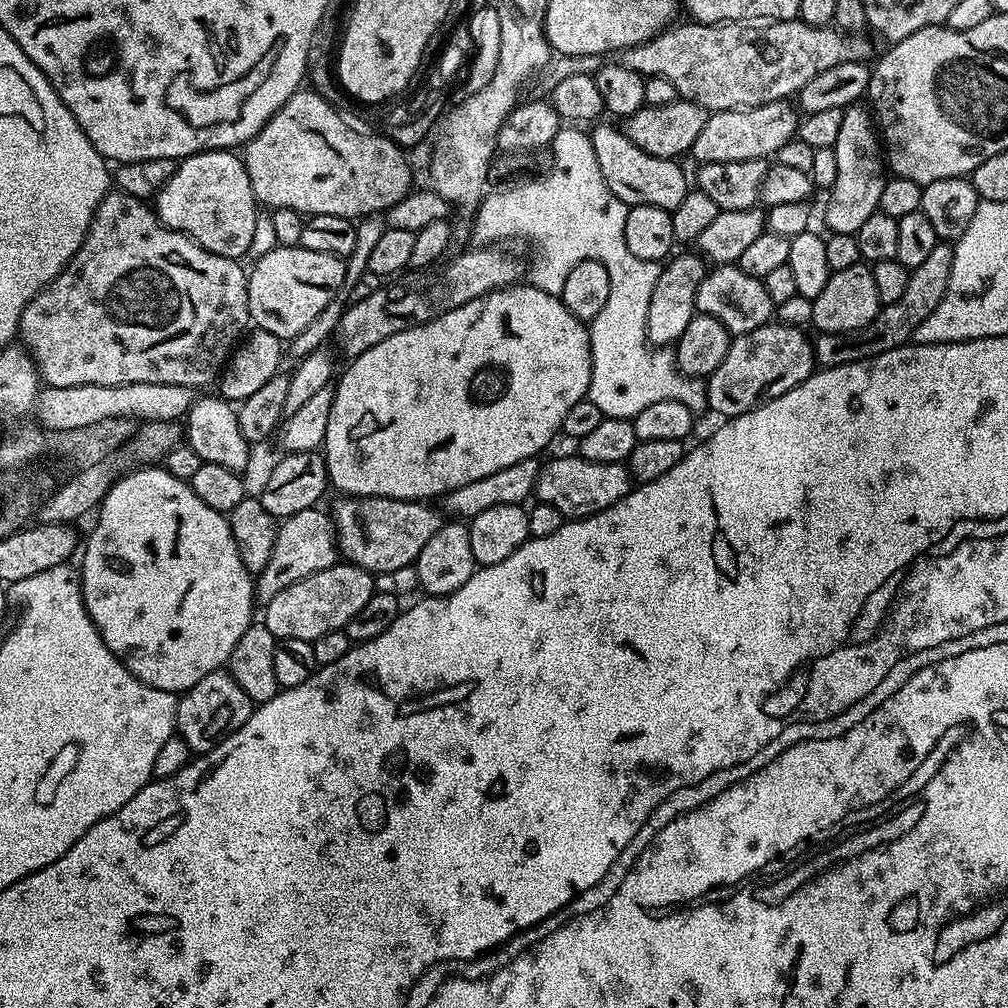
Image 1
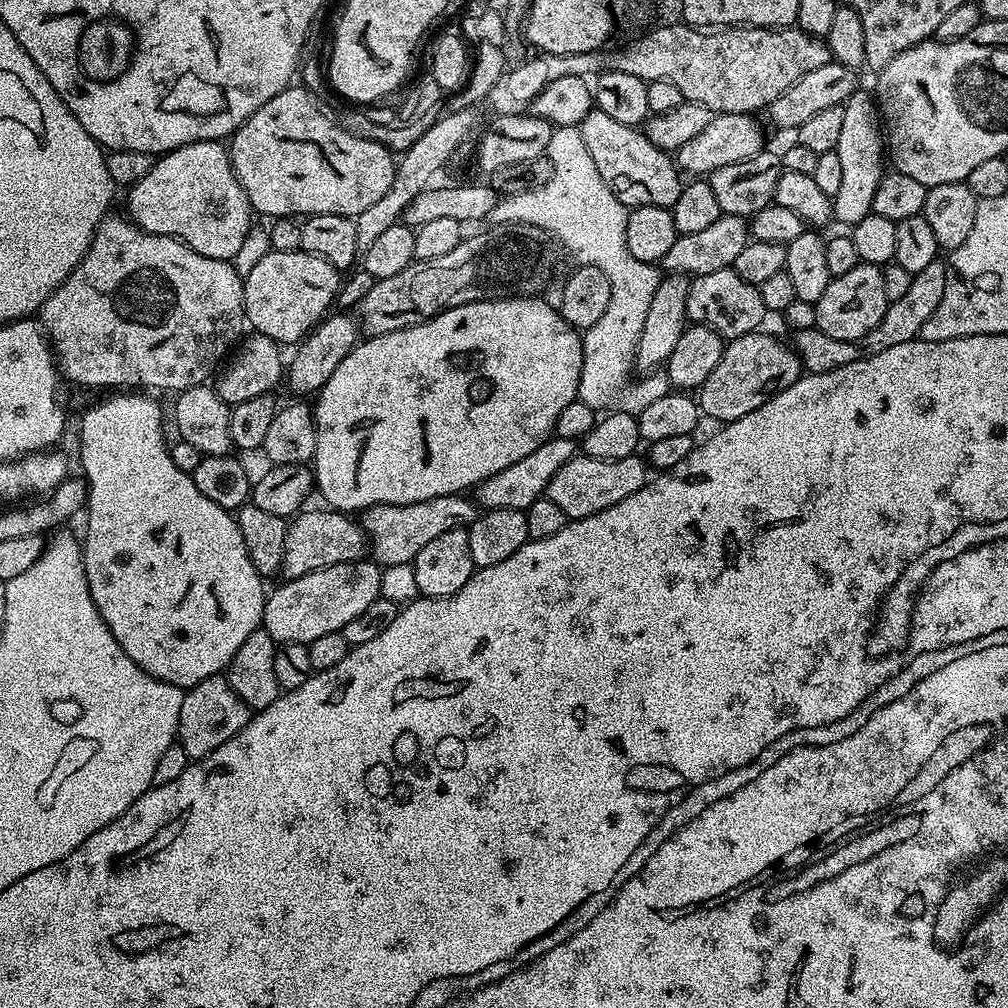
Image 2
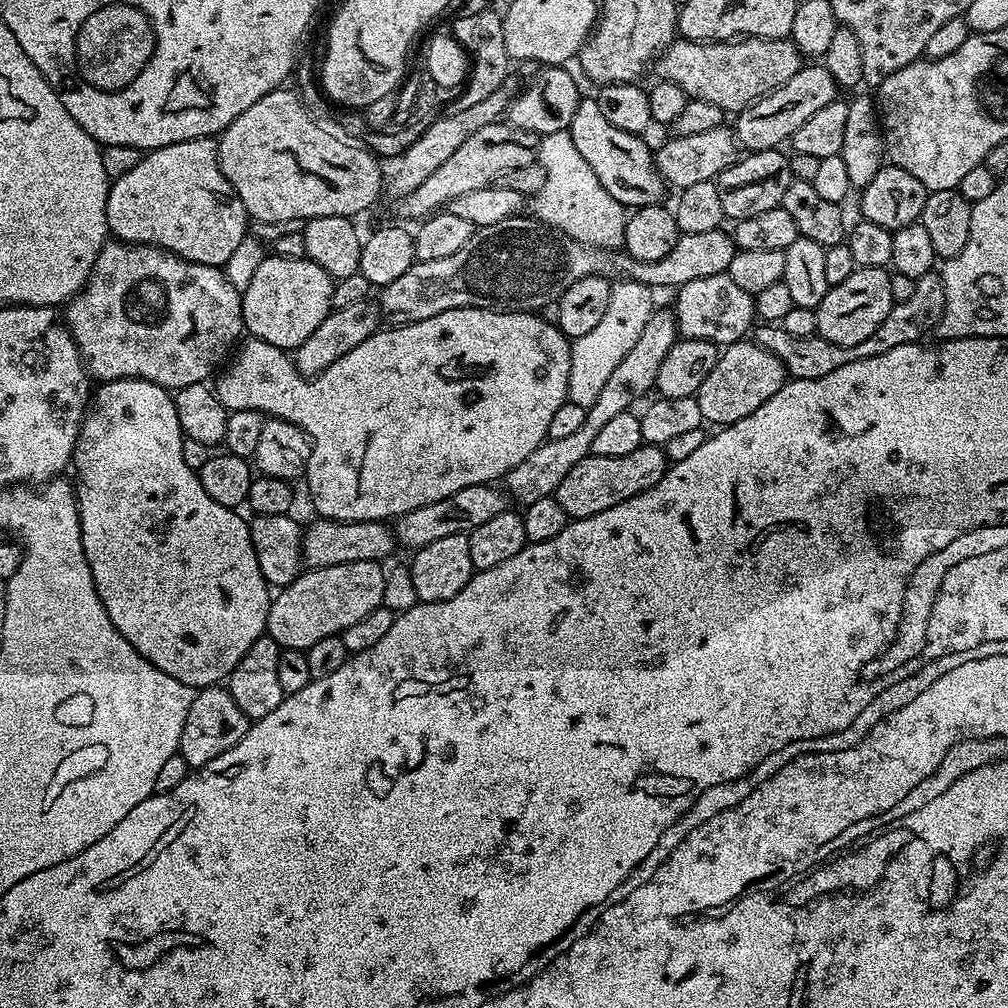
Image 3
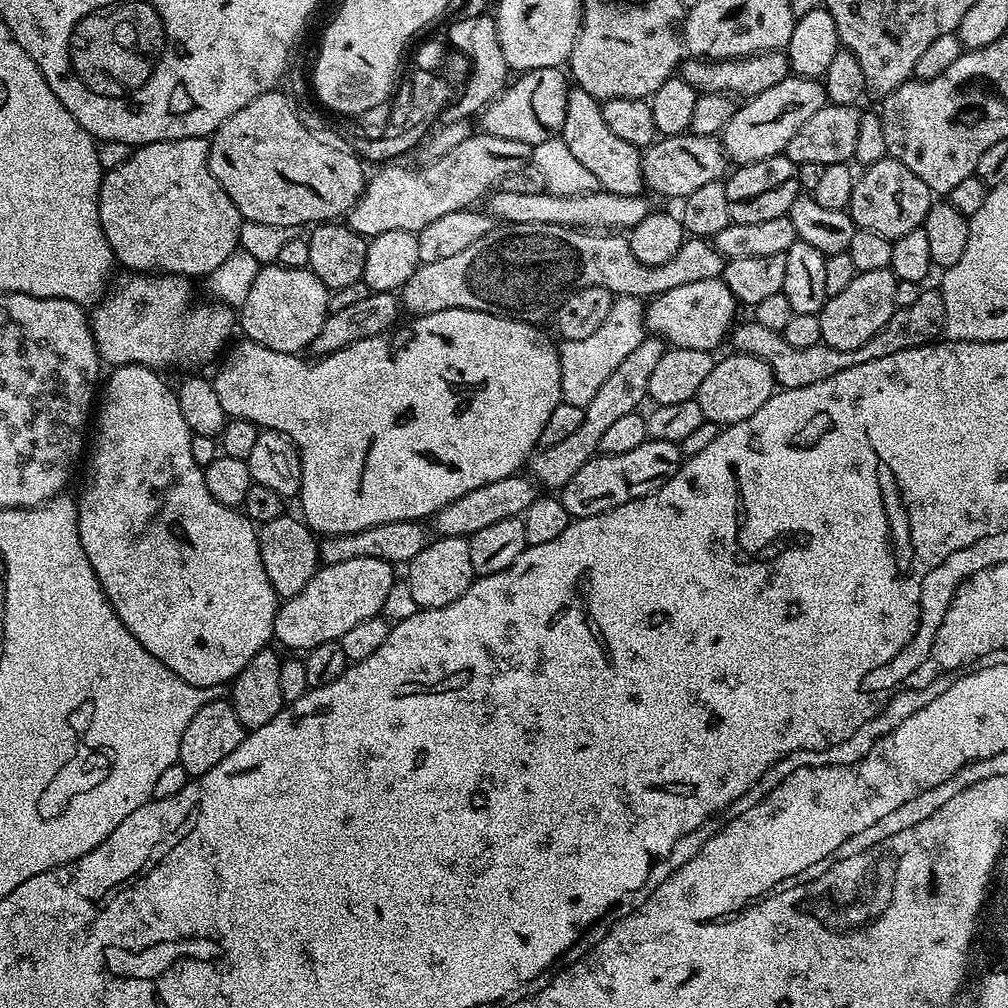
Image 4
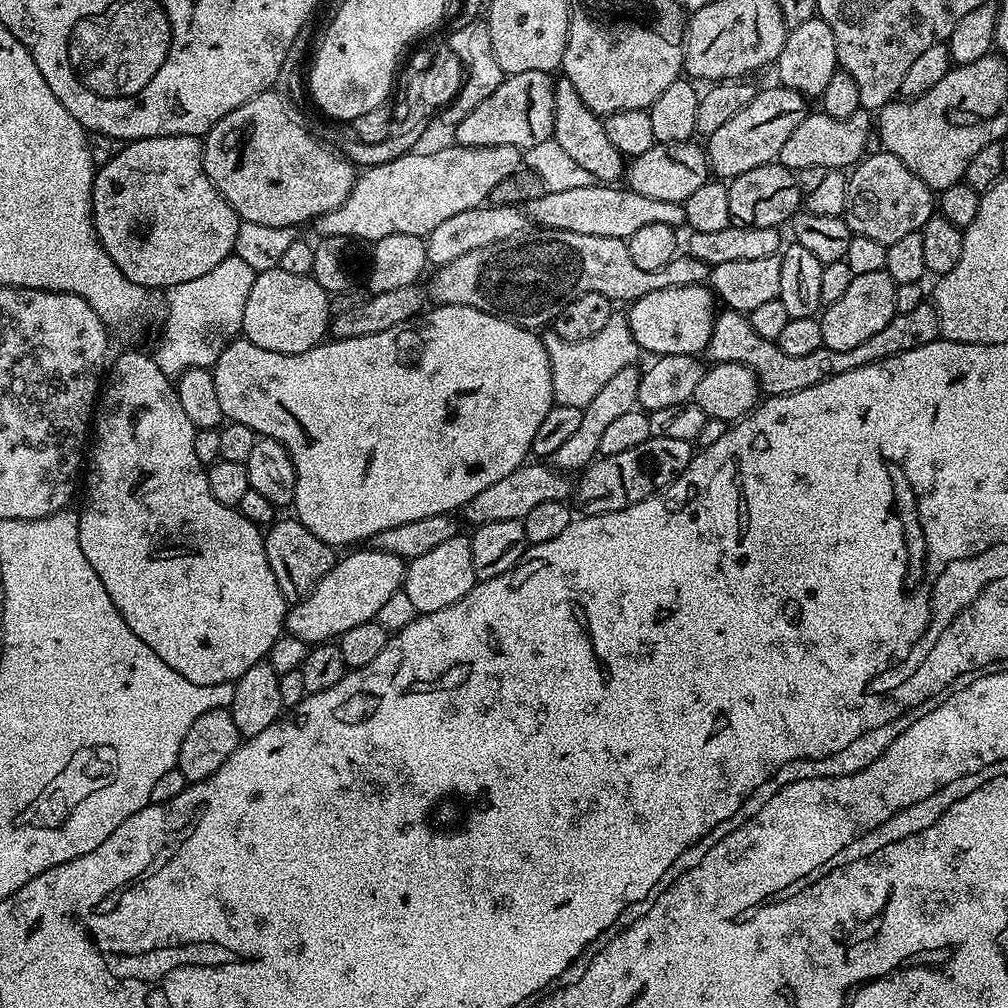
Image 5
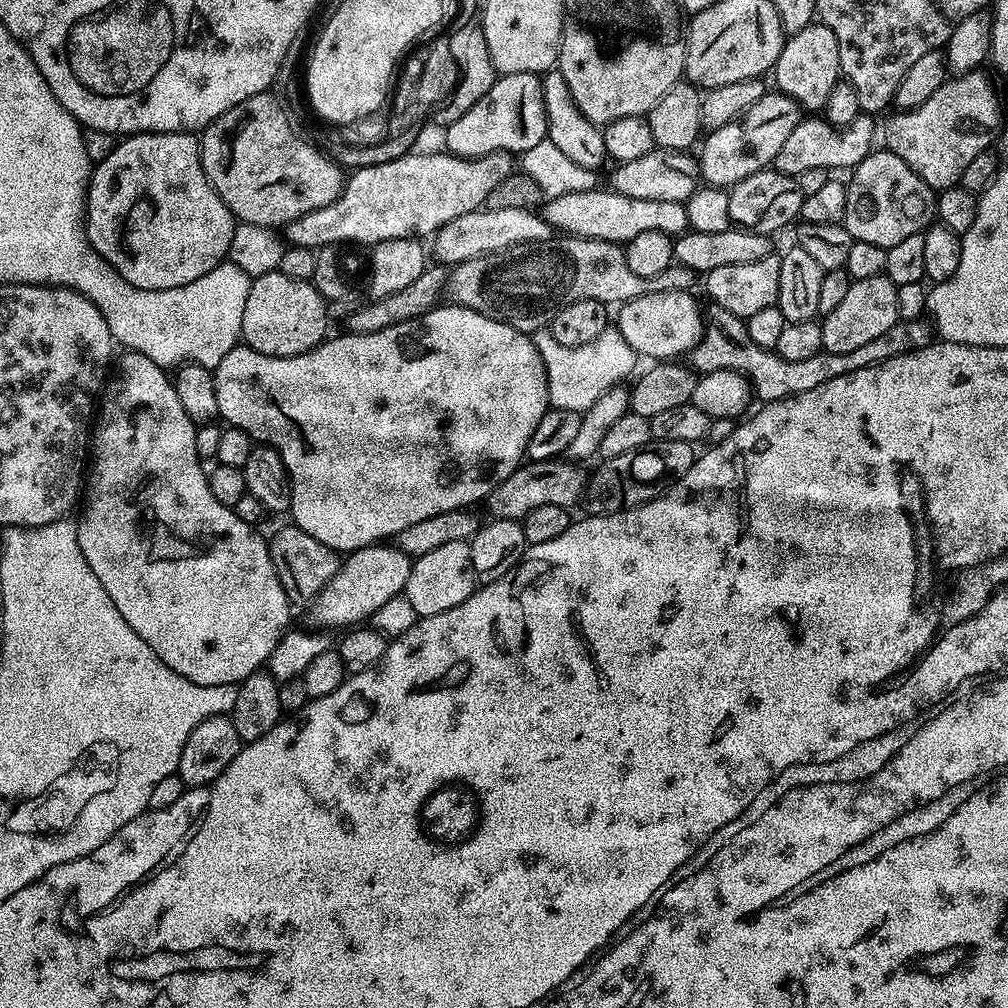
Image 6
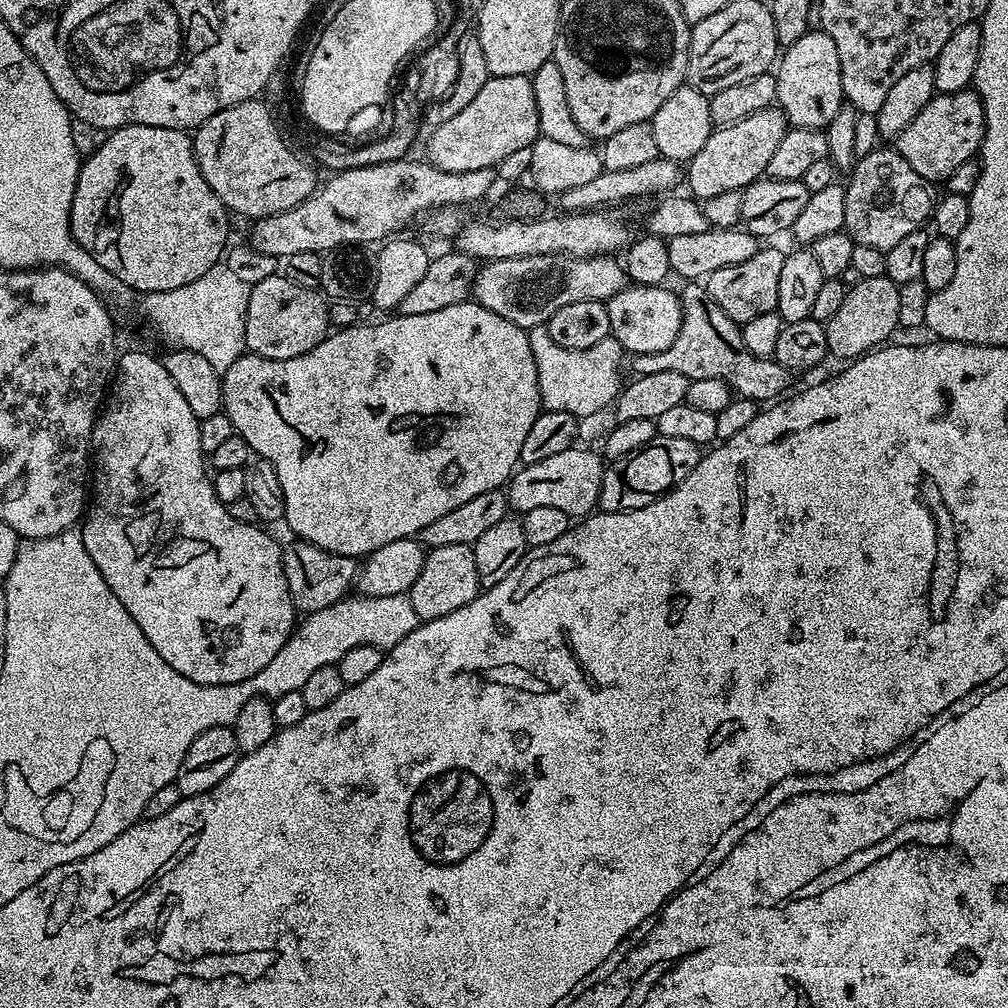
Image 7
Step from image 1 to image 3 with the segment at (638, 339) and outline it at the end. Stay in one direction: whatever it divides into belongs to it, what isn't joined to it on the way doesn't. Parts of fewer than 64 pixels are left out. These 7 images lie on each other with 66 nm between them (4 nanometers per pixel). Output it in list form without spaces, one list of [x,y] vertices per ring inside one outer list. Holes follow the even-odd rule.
[[[567,132],[550,134],[538,144],[538,162],[546,171],[546,186],[531,201],[535,219],[541,224],[555,228],[557,232],[574,238],[590,248],[620,250],[624,246],[624,231],[628,216],[623,204],[619,204],[598,182],[598,174],[590,170],[586,158],[578,154],[578,149]],[[617,279],[612,286],[610,306],[606,306],[606,315],[598,321],[598,326],[590,330],[590,334],[582,334],[571,341],[570,350],[570,382],[568,383],[568,400],[588,409],[602,394],[602,386],[614,374],[614,369],[626,354],[630,354],[634,342],[638,342],[638,334],[642,334],[642,326],[646,326],[652,317],[653,289],[642,282]]]

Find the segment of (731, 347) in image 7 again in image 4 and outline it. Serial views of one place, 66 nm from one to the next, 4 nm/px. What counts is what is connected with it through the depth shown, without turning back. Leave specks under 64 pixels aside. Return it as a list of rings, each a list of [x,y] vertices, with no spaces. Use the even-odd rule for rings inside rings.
[[[925,287],[918,294],[918,302],[914,306],[897,308],[886,322],[886,326],[870,342],[862,342],[858,350],[834,350],[834,346],[823,342],[814,346],[790,346],[786,338],[779,332],[771,332],[755,318],[737,323],[730,333],[730,344],[736,352],[745,352],[757,356],[770,366],[777,385],[781,389],[814,386],[814,382],[822,382],[822,378],[830,378],[830,374],[838,374],[842,370],[850,370],[850,366],[862,366],[862,362],[874,362],[874,358],[886,358],[886,354],[898,354],[898,350],[910,350],[923,344],[931,344],[944,330],[944,299],[935,287]]]

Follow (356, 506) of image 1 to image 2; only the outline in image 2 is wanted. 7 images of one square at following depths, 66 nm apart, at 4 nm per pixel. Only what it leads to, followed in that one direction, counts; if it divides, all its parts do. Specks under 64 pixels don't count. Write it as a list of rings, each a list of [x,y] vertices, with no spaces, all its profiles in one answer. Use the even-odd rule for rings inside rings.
[[[457,494],[430,498],[426,502],[413,504],[379,504],[373,508],[363,509],[359,513],[358,523],[370,541],[371,559],[381,566],[387,566],[411,564],[418,550],[423,550],[433,538],[446,534],[446,530],[473,524],[477,515],[477,505],[467,495]]]

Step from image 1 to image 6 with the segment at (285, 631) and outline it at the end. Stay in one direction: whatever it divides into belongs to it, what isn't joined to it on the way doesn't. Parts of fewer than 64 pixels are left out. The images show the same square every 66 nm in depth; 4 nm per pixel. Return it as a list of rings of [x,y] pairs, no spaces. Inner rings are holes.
[[[381,542],[371,544],[365,548],[360,548],[356,552],[347,553],[346,559],[341,563],[340,569],[336,571],[334,578],[324,587],[319,596],[314,601],[314,609],[320,615],[320,620],[324,624],[348,624],[344,626],[356,626],[363,618],[371,617],[386,602],[390,602],[396,596],[401,595],[406,586],[406,578],[410,578],[413,557],[408,556],[399,546],[392,542]]]

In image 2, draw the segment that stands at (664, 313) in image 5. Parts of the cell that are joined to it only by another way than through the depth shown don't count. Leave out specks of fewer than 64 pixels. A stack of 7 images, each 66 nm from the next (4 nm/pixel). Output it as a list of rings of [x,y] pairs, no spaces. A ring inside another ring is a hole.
[[[731,267],[714,270],[714,274],[702,274],[689,283],[686,314],[691,323],[706,326],[729,341],[757,331],[763,325],[760,323],[766,317],[766,309],[759,287],[746,282],[746,278],[738,278]]]

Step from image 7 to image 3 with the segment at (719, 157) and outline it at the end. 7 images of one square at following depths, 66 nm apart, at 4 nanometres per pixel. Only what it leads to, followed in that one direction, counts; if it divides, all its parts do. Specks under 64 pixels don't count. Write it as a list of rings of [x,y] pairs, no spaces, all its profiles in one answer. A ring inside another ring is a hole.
[[[812,62],[809,66],[802,66],[790,82],[778,86],[770,94],[753,104],[743,108],[735,117],[734,135],[741,149],[748,152],[765,152],[771,148],[779,149],[780,143],[787,141],[806,122],[806,118],[813,116],[822,106],[834,102],[838,98],[838,89],[830,70],[826,70],[823,63]]]

